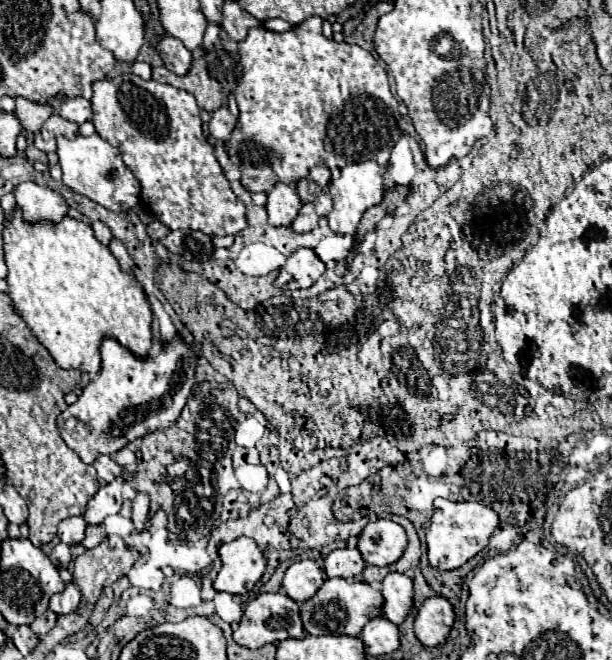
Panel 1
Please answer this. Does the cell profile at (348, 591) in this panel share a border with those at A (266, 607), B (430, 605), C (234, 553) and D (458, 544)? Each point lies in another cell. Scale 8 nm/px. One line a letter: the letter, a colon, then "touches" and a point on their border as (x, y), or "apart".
A: touches (301, 620)
B: apart
C: apart
D: apart

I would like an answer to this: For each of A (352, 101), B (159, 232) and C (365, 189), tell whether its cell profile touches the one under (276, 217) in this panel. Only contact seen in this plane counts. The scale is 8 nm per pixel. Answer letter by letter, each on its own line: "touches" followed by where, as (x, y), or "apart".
A: touches (278, 182)
B: apart
C: apart

